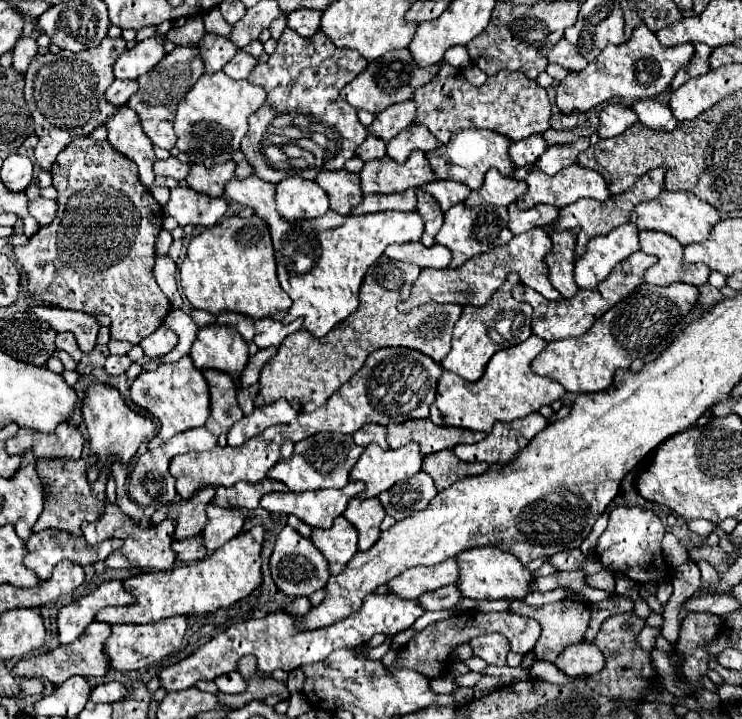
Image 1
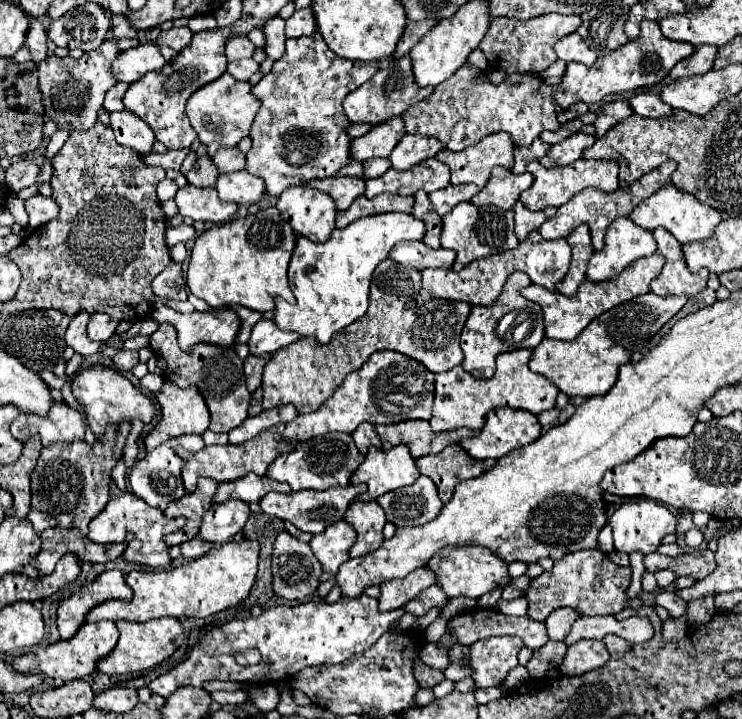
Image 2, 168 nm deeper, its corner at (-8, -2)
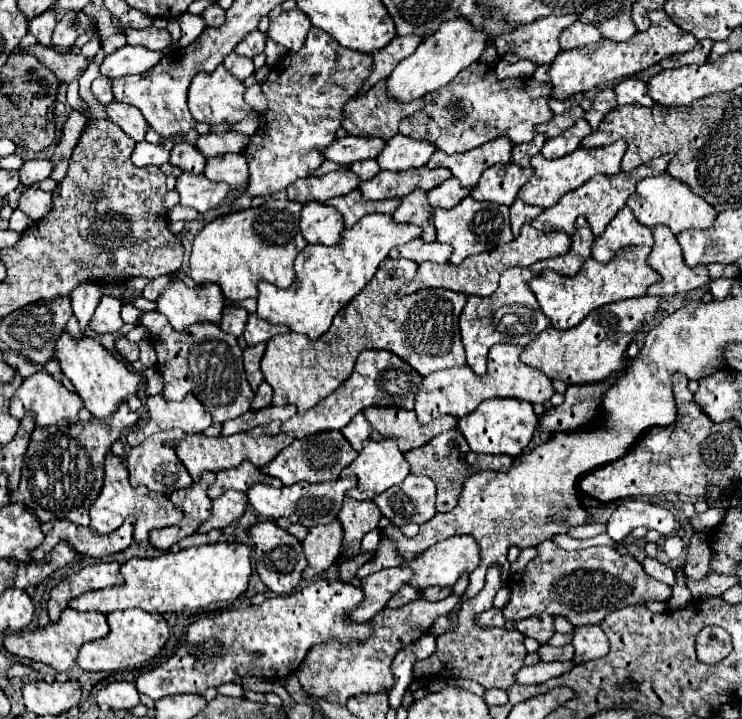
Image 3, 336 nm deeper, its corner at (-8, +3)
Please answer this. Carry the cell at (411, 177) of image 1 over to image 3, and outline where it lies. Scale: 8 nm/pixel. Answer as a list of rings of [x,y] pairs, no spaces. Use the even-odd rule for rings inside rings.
[[[417,168],[417,170],[407,170],[407,172],[387,172],[381,170],[375,178],[361,182],[359,190],[365,200],[383,200],[383,198],[403,198],[415,188],[431,190],[445,180],[449,180],[453,174],[451,170],[445,168]]]

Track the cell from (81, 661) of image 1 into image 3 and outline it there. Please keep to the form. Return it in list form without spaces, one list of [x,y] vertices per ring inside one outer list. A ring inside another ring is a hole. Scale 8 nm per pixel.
[[[67,608],[61,614],[61,620],[57,624],[49,624],[45,628],[37,628],[37,630],[25,630],[19,634],[11,634],[5,638],[3,646],[9,654],[27,660],[27,662],[43,662],[47,666],[51,666],[57,672],[65,672],[77,666],[77,654],[79,648],[85,642],[91,640],[101,640],[109,634],[109,624],[107,624],[107,616],[101,612],[77,612],[73,608]]]

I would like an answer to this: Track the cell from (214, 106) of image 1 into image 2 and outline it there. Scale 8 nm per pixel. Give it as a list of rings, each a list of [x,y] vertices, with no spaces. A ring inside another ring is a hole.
[[[225,71],[219,79],[203,85],[189,97],[187,117],[191,121],[191,127],[197,131],[201,143],[207,145],[207,153],[213,155],[213,151],[217,151],[219,147],[235,147],[243,137],[249,135],[249,129],[259,111],[259,105],[261,103],[251,93],[251,85],[245,81],[233,79]]]

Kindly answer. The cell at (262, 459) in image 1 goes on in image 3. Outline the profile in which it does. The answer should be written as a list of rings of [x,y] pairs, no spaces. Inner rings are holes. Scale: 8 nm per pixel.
[[[263,426],[253,428],[249,432],[239,432],[233,436],[217,436],[217,438],[209,438],[203,434],[189,434],[185,436],[179,444],[177,444],[177,456],[179,460],[185,464],[187,472],[191,474],[193,482],[201,478],[201,474],[205,470],[209,472],[221,472],[221,470],[229,470],[229,468],[237,468],[241,462],[249,460],[253,462],[257,468],[269,464],[285,446],[289,446],[293,442],[291,434],[267,434]]]

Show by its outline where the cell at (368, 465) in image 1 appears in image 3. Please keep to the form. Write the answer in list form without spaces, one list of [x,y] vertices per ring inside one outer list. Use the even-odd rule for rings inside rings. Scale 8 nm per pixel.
[[[391,438],[391,440],[381,440],[381,442],[375,442],[375,440],[365,440],[363,442],[363,450],[359,452],[359,456],[353,460],[351,466],[347,466],[341,476],[347,478],[347,476],[357,476],[359,478],[359,484],[357,488],[349,490],[347,496],[355,498],[355,500],[373,500],[377,494],[381,494],[383,490],[395,486],[395,484],[401,484],[407,474],[411,472],[411,466],[409,462],[405,460],[403,452],[399,450],[397,442]]]

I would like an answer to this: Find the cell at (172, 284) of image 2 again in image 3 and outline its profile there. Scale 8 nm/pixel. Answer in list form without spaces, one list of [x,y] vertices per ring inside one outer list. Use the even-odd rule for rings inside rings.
[[[157,276],[153,278],[145,288],[143,288],[143,298],[147,300],[157,300],[157,294],[161,294],[161,290],[165,290],[169,282],[169,276]]]

